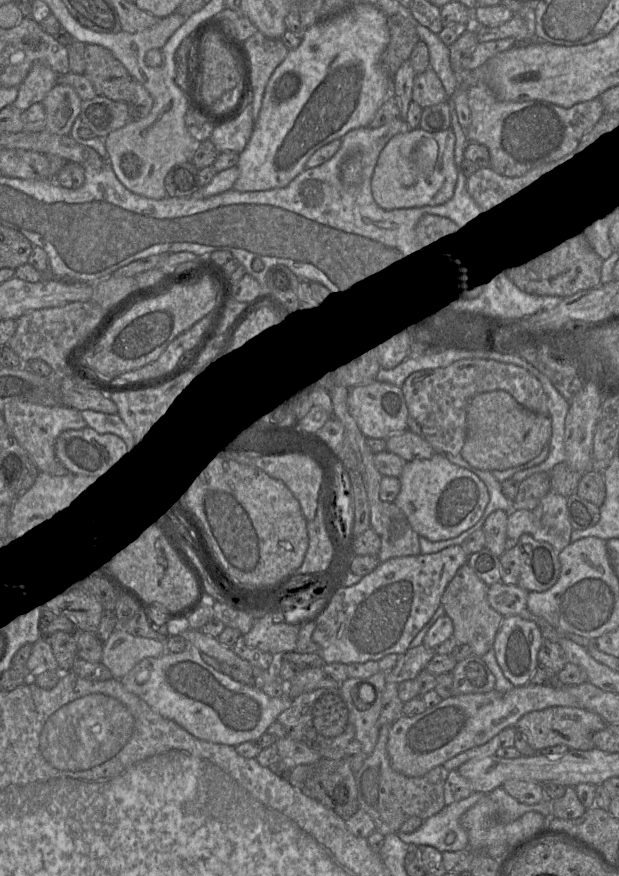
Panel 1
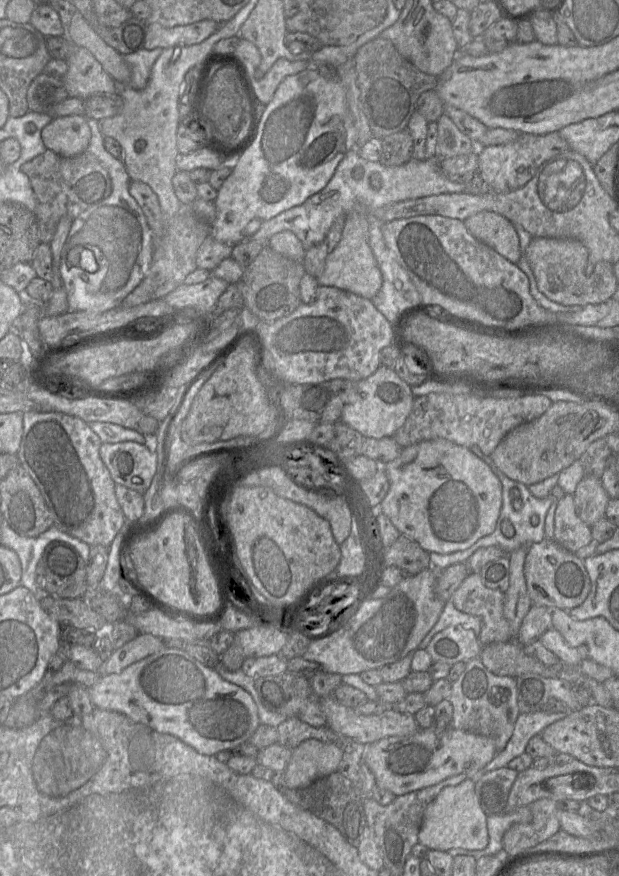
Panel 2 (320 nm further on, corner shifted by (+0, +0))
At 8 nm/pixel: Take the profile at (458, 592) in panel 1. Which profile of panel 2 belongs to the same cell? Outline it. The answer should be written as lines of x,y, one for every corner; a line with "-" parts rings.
469,573
450,600
459,611
480,618
481,630
478,639
483,646
495,642
513,641
510,624
504,615
505,593
487,587
479,573

